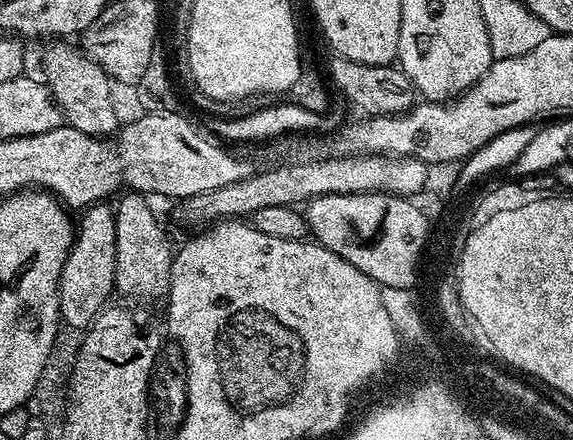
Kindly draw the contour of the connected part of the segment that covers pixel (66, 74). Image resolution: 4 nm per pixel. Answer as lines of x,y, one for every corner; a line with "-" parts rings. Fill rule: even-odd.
77,44
57,45
46,60
50,79
46,88
54,97
63,122
74,126
76,131
84,131
93,137
105,138
119,128
118,113
114,110
114,97
110,94
112,80
92,58
87,57

